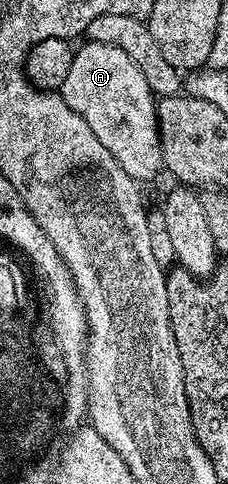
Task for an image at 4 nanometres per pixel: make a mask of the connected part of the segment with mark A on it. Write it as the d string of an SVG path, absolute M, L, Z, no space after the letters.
M86 40L84 44L74 52L71 71L59 90L61 98L91 131L95 131L95 139L115 155L115 163L119 163L134 181L145 183L148 177L163 169L153 88L127 51L98 41Z

